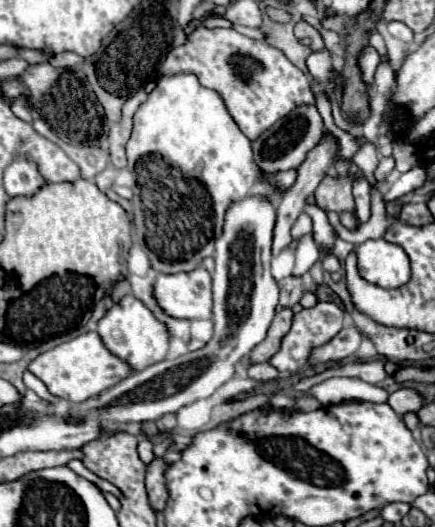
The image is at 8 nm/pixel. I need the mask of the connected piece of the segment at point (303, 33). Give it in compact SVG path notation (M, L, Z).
M297 22L299 24L299 28L297 28L297 38L299 38L299 42L303 42L303 44L309 44L309 40L321 40L321 34L319 32L311 32L313 28L309 28L309 24L307 22Z

